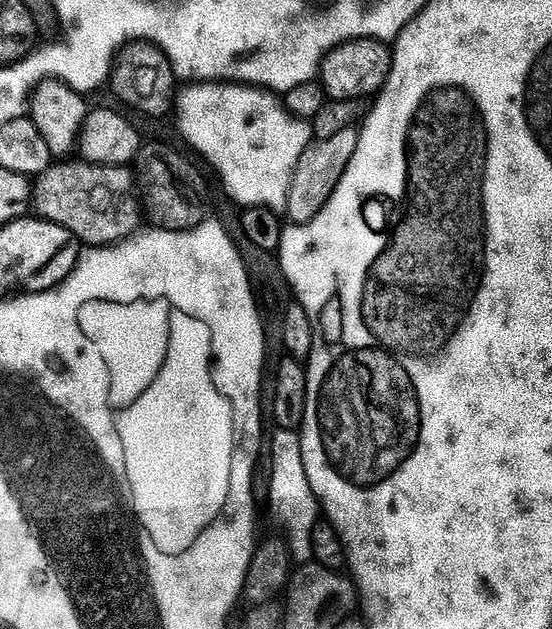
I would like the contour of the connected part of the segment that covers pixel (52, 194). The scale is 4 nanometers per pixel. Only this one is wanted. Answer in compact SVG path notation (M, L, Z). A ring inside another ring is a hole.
M73 161L54 162L32 184L31 207L42 220L67 229L86 248L111 247L142 226L143 212L135 194L135 177L128 166L98 167L86 161L69 162Z

